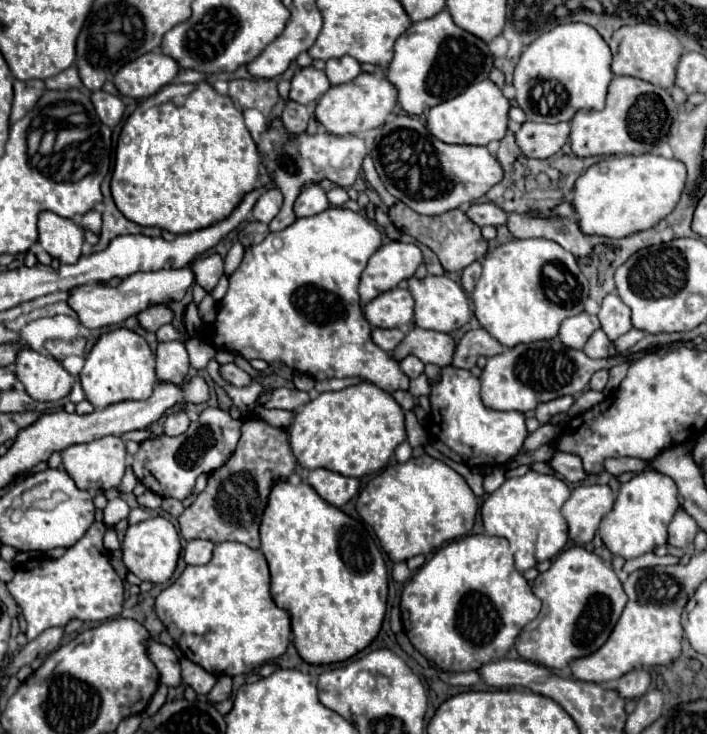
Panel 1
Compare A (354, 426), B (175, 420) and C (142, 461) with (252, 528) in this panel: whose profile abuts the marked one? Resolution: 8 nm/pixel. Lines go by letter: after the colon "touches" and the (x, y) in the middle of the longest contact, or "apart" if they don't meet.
A: touches (291, 449)
B: apart
C: touches (233, 451)

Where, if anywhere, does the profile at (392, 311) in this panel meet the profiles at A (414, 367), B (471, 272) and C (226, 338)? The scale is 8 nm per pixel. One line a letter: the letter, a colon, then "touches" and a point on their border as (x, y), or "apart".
A: apart
B: apart
C: touches (366, 318)

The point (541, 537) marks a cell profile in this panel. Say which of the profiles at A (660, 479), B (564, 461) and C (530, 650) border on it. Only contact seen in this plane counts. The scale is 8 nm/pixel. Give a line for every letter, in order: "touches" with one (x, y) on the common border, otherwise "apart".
A: apart
B: touches (559, 476)
C: touches (559, 553)

